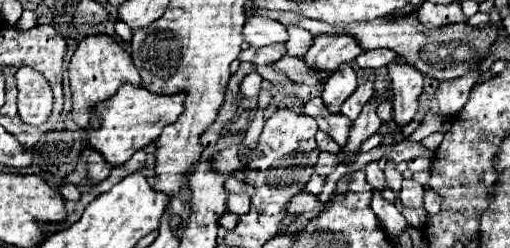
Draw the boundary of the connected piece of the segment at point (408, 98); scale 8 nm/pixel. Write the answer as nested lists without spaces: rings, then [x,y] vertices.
[[[399,59],[389,63],[387,71],[389,71],[391,87],[395,93],[395,101],[393,101],[395,123],[401,127],[409,123],[417,111],[417,97],[423,91],[423,75],[421,71],[417,71],[415,65]]]

